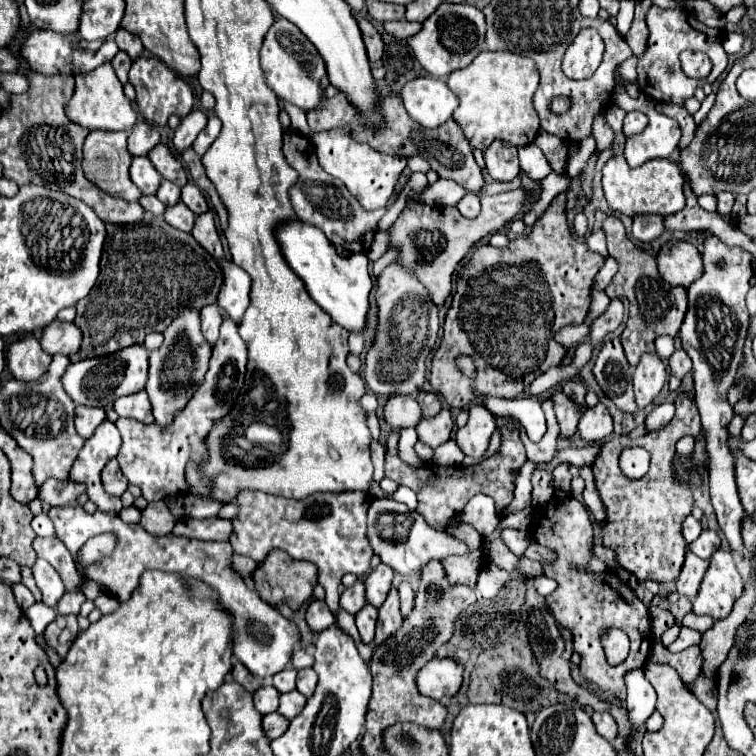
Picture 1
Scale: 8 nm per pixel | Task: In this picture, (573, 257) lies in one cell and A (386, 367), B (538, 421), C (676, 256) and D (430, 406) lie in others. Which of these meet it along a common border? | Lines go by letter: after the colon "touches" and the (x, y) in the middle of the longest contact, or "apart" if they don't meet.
A: touches (430, 360)
B: touches (499, 397)
C: apart
D: touches (437, 395)

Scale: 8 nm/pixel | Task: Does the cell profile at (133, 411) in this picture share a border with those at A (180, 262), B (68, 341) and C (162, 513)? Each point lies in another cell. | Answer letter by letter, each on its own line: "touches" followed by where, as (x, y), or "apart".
A: apart
B: apart
C: apart

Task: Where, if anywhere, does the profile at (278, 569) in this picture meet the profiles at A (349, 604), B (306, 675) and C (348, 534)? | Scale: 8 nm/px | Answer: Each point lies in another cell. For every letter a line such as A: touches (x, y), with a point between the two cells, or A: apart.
A: apart
B: apart
C: touches (293, 558)

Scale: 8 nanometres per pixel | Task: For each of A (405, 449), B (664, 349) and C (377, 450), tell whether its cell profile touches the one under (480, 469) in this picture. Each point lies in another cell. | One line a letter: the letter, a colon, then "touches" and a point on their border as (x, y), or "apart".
A: touches (404, 460)
B: apart
C: touches (383, 458)

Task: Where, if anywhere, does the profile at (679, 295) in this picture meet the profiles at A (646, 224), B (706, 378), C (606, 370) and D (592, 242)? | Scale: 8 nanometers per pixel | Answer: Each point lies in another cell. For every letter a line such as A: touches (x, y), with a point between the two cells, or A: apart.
A: touches (632, 238)
B: touches (686, 310)
C: touches (624, 353)
D: touches (605, 241)

